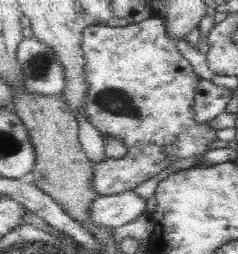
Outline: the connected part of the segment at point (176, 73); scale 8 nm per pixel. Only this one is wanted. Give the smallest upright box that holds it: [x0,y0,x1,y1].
[81,17,217,196]

